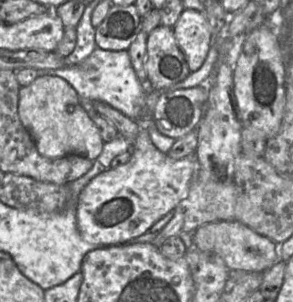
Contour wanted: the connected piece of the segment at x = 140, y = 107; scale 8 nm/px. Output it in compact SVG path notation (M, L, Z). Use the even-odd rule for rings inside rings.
M96 47L92 53L75 65L47 70L47 74L65 79L82 101L104 101L131 119L142 118L147 111L148 91L139 81L131 64L128 50L104 50Z

